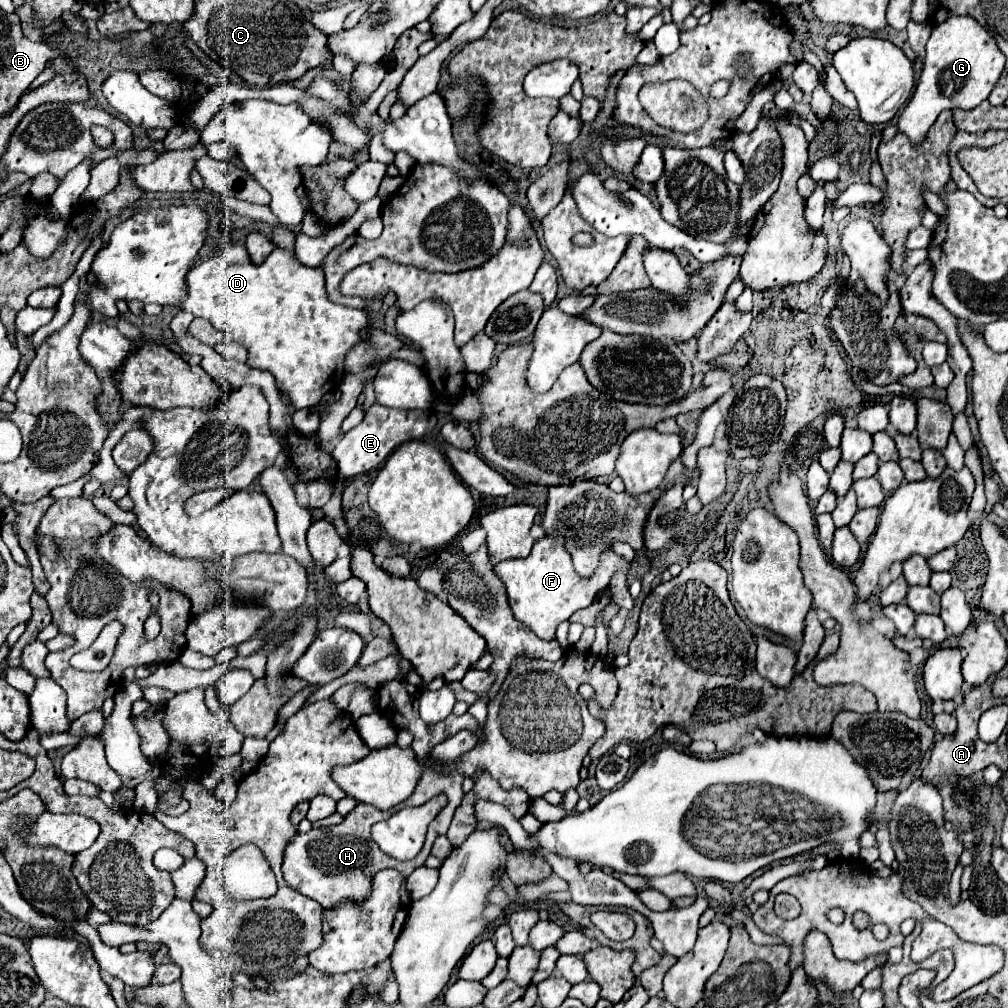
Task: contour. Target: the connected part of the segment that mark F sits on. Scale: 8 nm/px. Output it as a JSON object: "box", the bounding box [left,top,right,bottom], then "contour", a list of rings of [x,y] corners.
{"box":[496,536,630,640],"contour":[[[544,536],[540,538],[530,556],[524,560],[504,560],[496,564],[496,574],[502,578],[508,600],[514,612],[514,618],[524,622],[534,634],[542,640],[552,640],[556,626],[564,620],[568,620],[574,612],[588,608],[596,596],[610,584],[612,576],[616,572],[628,572],[630,562],[626,562],[622,556],[614,554],[612,548],[608,548],[604,554],[600,554],[600,564],[596,572],[588,578],[578,576],[578,572],[572,566],[572,558],[568,550],[564,548],[562,536]]]}

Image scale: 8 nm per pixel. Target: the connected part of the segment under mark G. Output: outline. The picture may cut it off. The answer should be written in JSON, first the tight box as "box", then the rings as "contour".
{"box":[898,16,1006,144],"contour":[[[950,16],[944,24],[932,28],[932,36],[926,44],[924,70],[916,92],[898,118],[898,130],[904,132],[910,142],[920,144],[942,110],[972,110],[984,102],[1000,78],[1004,64],[1006,58],[996,48],[994,38],[976,20],[970,16]]]}

